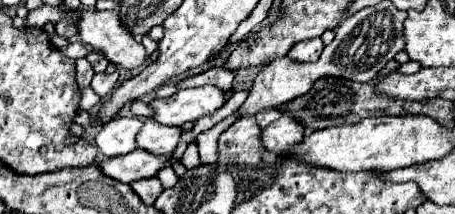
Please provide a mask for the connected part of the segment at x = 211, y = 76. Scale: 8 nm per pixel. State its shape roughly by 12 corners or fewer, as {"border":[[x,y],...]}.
{"border":[[222,67],[190,75],[176,89],[214,85],[232,89],[234,73]]}

